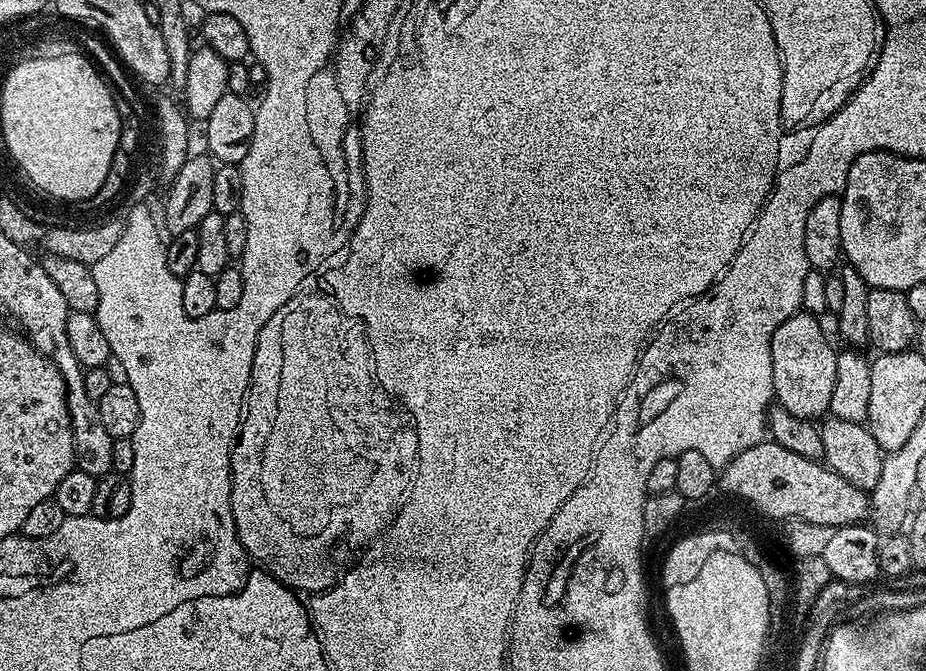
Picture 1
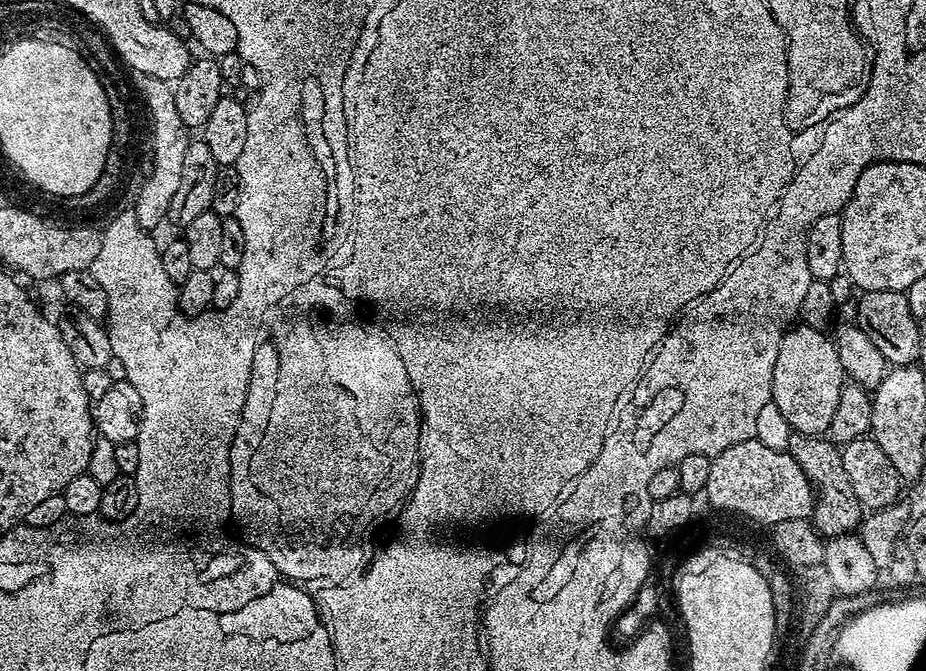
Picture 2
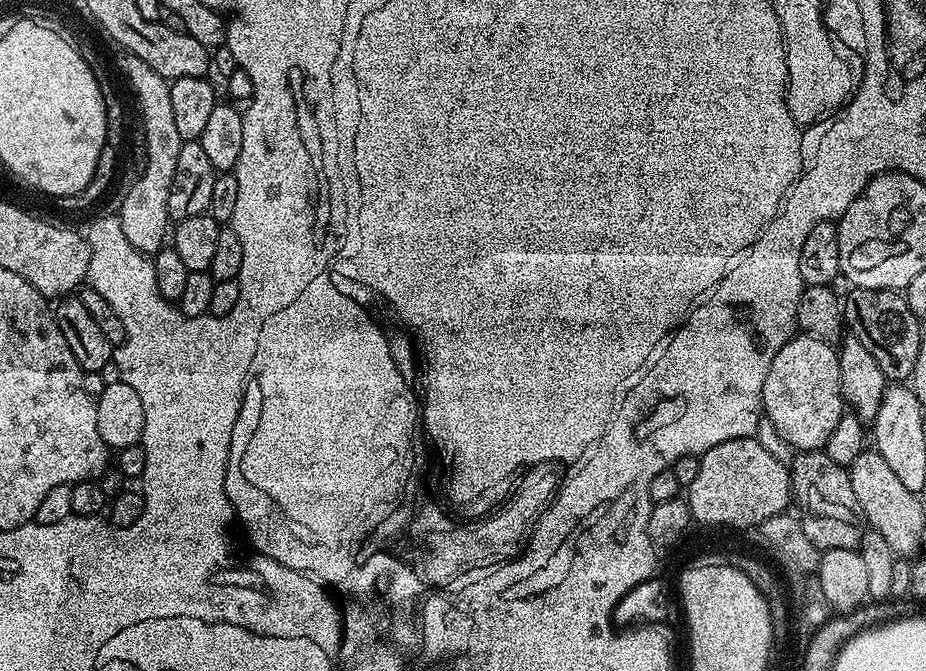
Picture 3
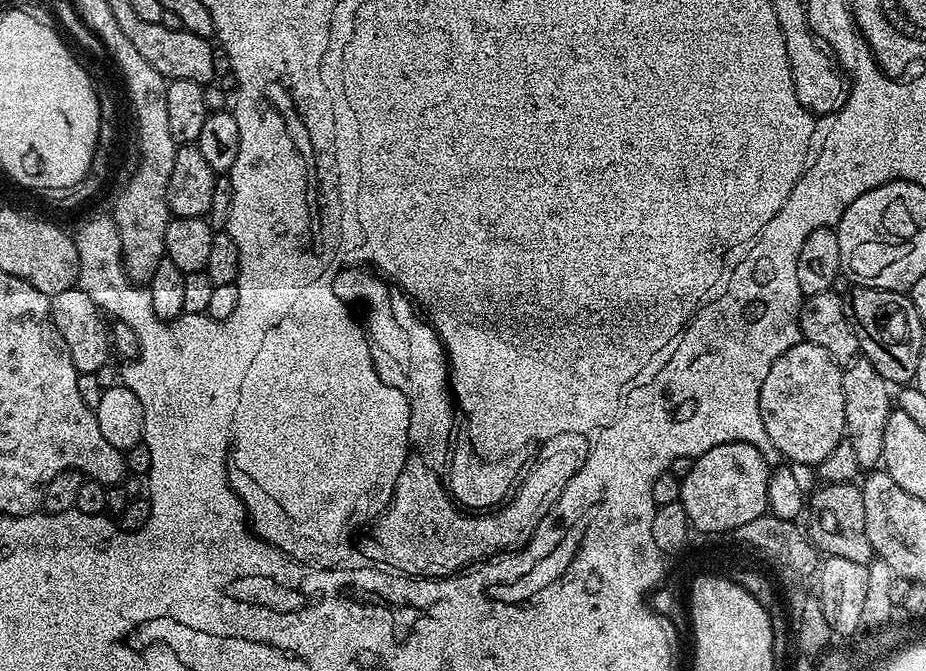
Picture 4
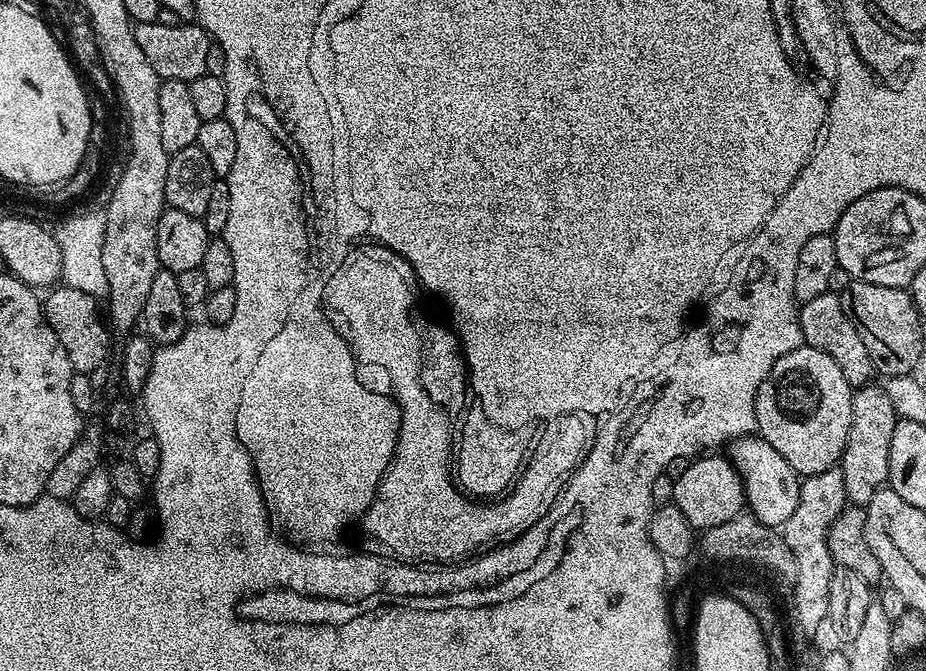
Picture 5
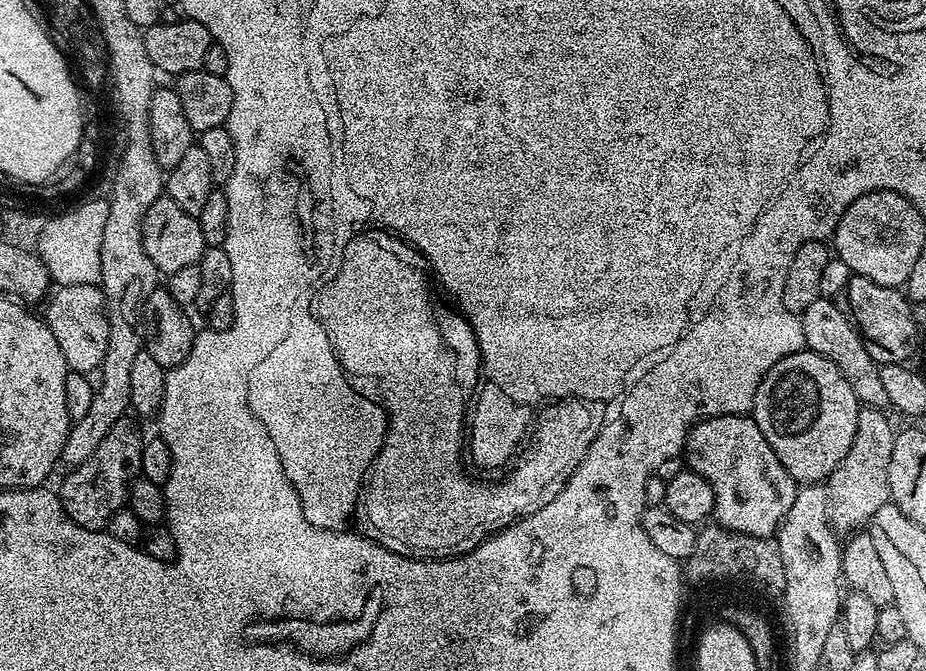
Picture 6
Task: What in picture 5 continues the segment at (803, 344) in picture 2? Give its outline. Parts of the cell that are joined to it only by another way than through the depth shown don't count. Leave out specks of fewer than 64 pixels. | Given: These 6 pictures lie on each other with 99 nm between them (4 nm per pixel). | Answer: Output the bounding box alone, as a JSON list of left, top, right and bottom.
[756,346,854,477]

